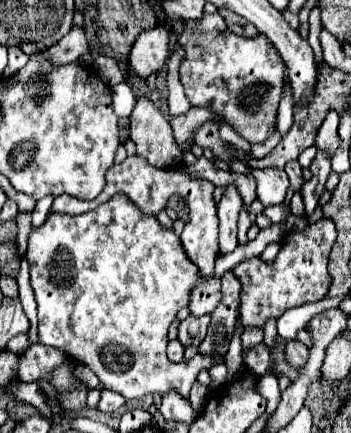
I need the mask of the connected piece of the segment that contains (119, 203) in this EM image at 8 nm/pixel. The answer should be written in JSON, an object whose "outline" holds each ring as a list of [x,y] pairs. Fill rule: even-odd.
{"outline":[[[117,193],[97,209],[71,217],[51,213],[43,227],[33,229],[29,235],[27,261],[31,269],[31,289],[37,301],[39,339],[43,345],[63,349],[73,359],[87,365],[105,389],[123,395],[125,399],[139,399],[147,393],[165,395],[177,391],[189,399],[191,385],[199,371],[211,369],[223,357],[205,357],[197,353],[191,361],[171,363],[165,355],[167,329],[175,313],[189,303],[189,293],[199,281],[197,267],[185,255],[179,237],[161,227],[153,215],[139,213],[127,195]]]}

